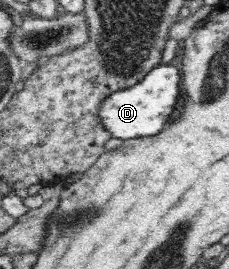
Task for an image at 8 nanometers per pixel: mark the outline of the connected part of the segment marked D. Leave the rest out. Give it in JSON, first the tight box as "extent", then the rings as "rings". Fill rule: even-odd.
{"extent":[102,64,183,139],"rings":[[[160,64],[150,70],[143,80],[125,91],[114,92],[102,104],[102,125],[112,134],[113,138],[141,139],[158,135],[173,119],[177,108],[177,100],[183,96],[181,71],[170,64]]]}

